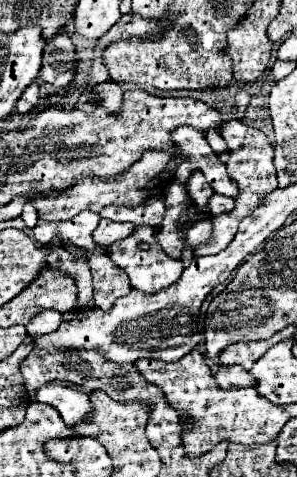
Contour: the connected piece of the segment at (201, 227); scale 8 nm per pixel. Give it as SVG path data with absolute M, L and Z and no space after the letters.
M201 218L191 226L191 248L195 248L195 244L201 244L203 240L207 240L207 232L211 232L211 218Z

